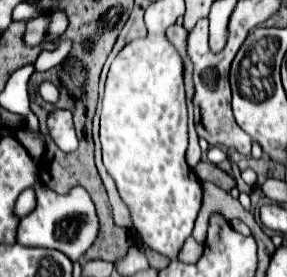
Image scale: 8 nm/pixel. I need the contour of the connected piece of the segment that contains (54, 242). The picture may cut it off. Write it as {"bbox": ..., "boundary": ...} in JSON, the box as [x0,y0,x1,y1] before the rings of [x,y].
{"bbox":[16,179,98,261],"boundary":[[[40,179],[34,183],[36,207],[30,215],[22,217],[16,229],[16,243],[26,247],[50,247],[66,253],[72,261],[82,261],[84,253],[96,241],[98,235],[98,217],[90,195],[82,187],[74,187],[68,195],[54,193]]]}

